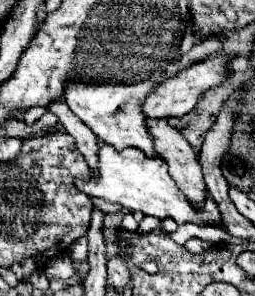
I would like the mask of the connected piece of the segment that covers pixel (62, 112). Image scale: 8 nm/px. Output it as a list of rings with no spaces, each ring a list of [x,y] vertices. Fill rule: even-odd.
[[[55,101],[55,105],[51,105],[49,111],[59,117],[59,123],[75,139],[75,145],[83,153],[83,157],[87,159],[87,163],[95,165],[95,145],[97,145],[95,133],[85,123],[81,123],[77,119],[77,115],[73,115],[71,109],[67,109],[65,101]]]

